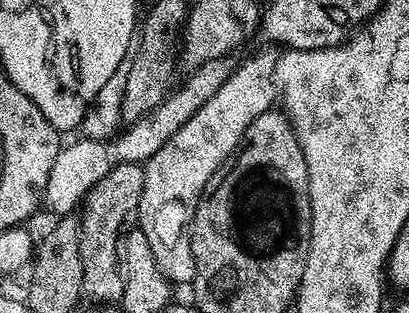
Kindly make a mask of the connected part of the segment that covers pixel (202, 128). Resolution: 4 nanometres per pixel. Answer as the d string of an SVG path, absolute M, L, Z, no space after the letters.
M274 48L266 49L270 50L262 50L259 54L252 55L247 62L239 61L235 65L232 76L228 76L226 83L220 87L220 92L216 92L216 96L212 96L212 100L208 100L208 104L204 104L204 108L200 108L200 112L196 112L196 116L192 116L192 120L188 120L188 124L184 124L184 128L180 128L180 132L176 132L176 136L172 136L172 140L168 140L168 144L164 144L164 148L160 148L160 152L156 152L156 156L152 156L142 166L144 188L140 192L138 201L136 226L137 229L144 232L144 236L148 236L148 248L152 248L152 256L156 256L156 264L160 268L160 272L171 284L193 283L196 264L190 247L190 224L194 220L198 204L207 193L208 187L215 181L216 175L242 145L242 137L248 124L252 124L252 120L256 120L256 116L260 116L275 105L276 79L274 73L279 51Z

